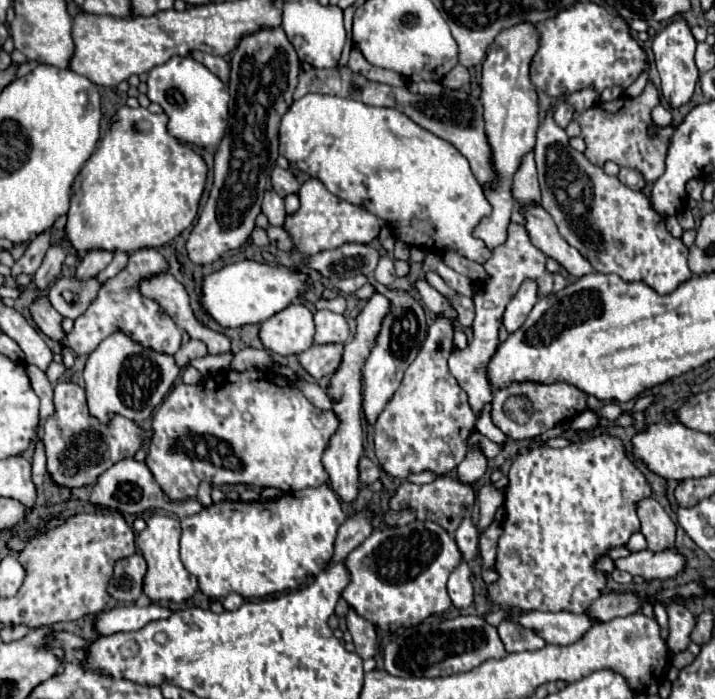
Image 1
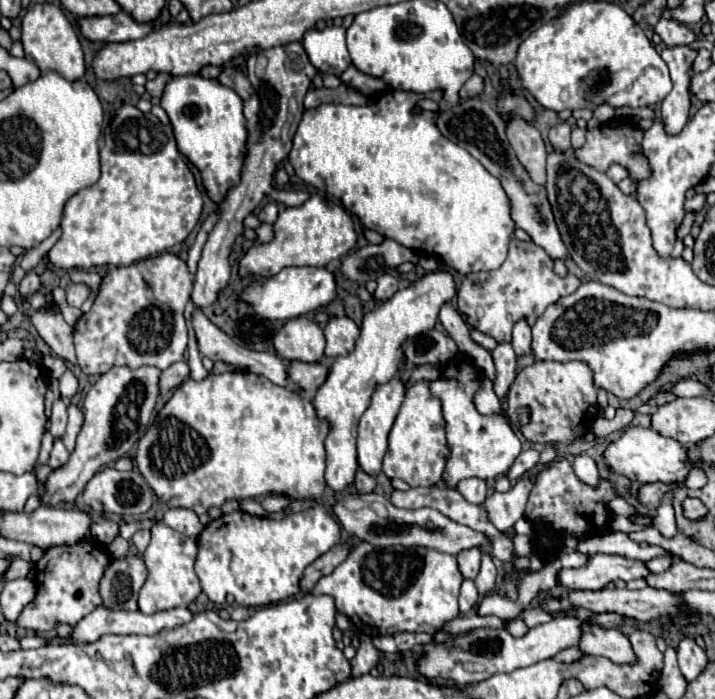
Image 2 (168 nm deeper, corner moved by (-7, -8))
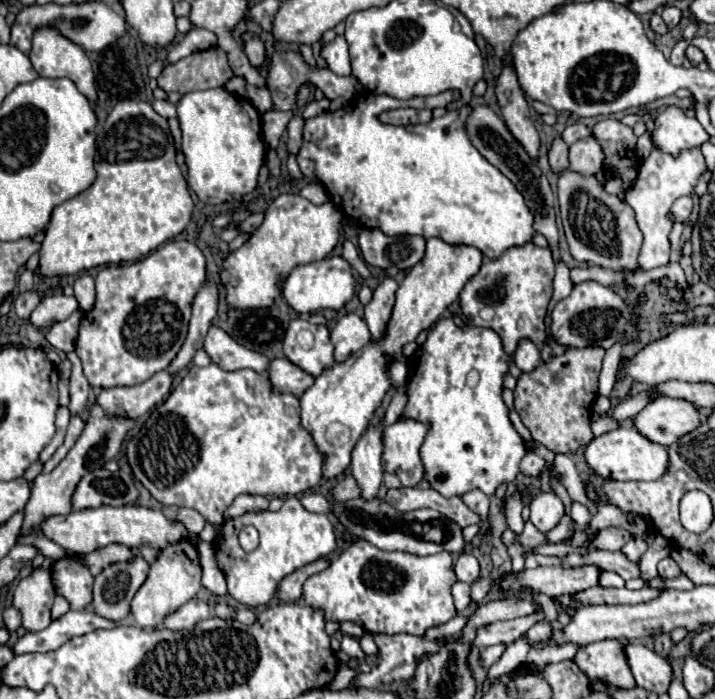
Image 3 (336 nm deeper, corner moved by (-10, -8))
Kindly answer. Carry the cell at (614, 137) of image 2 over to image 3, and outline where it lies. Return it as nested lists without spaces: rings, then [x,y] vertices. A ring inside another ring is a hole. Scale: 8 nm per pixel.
[[[596,137],[580,139],[570,145],[570,169],[582,175],[596,175],[604,169],[604,153]]]

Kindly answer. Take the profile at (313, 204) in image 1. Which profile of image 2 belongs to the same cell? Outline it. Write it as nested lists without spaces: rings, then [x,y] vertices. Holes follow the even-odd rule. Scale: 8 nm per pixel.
[[[311,195],[299,207],[285,207],[279,211],[279,217],[273,225],[273,241],[253,245],[239,261],[239,275],[247,279],[249,275],[273,277],[283,267],[291,265],[311,265],[325,267],[329,261],[345,257],[355,247],[355,227],[345,209],[337,203],[329,203],[319,195]]]

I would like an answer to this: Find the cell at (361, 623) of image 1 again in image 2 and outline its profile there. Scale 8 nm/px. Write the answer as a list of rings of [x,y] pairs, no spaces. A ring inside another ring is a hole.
[[[361,635],[361,647],[357,649],[357,655],[351,659],[351,677],[361,677],[369,673],[379,661],[379,651],[373,647],[371,639],[367,635]]]

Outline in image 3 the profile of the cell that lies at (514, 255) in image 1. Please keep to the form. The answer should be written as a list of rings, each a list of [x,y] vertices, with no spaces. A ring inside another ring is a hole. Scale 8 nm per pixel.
[[[526,243],[522,247],[510,247],[498,259],[484,259],[480,271],[464,285],[460,293],[460,311],[468,325],[488,327],[496,331],[502,339],[504,351],[512,355],[522,337],[532,339],[538,349],[542,349],[546,341],[546,325],[544,317],[552,299],[552,281],[554,281],[554,259],[548,247],[536,247],[534,243]],[[490,305],[494,309],[494,317],[484,321],[480,317],[480,309]]]

